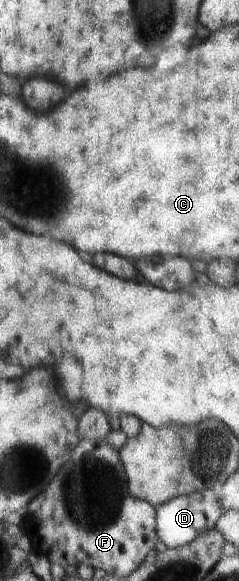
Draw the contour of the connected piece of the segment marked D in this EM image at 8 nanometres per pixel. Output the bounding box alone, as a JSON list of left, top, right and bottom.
[156,488,223,549]

